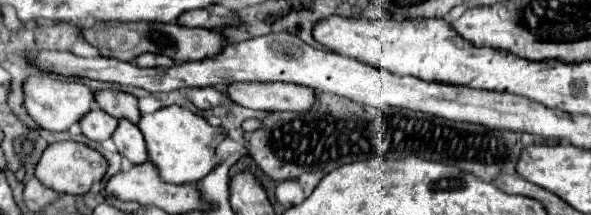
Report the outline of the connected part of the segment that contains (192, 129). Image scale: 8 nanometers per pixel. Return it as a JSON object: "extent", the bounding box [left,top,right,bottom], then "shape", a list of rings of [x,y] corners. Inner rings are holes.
{"extent":[139,106,227,184],"shape":[[[167,106],[153,114],[143,114],[139,120],[139,130],[145,136],[149,160],[159,168],[161,178],[171,184],[199,182],[205,178],[219,164],[215,148],[227,138],[221,128],[211,126],[203,116],[181,106]]]}

